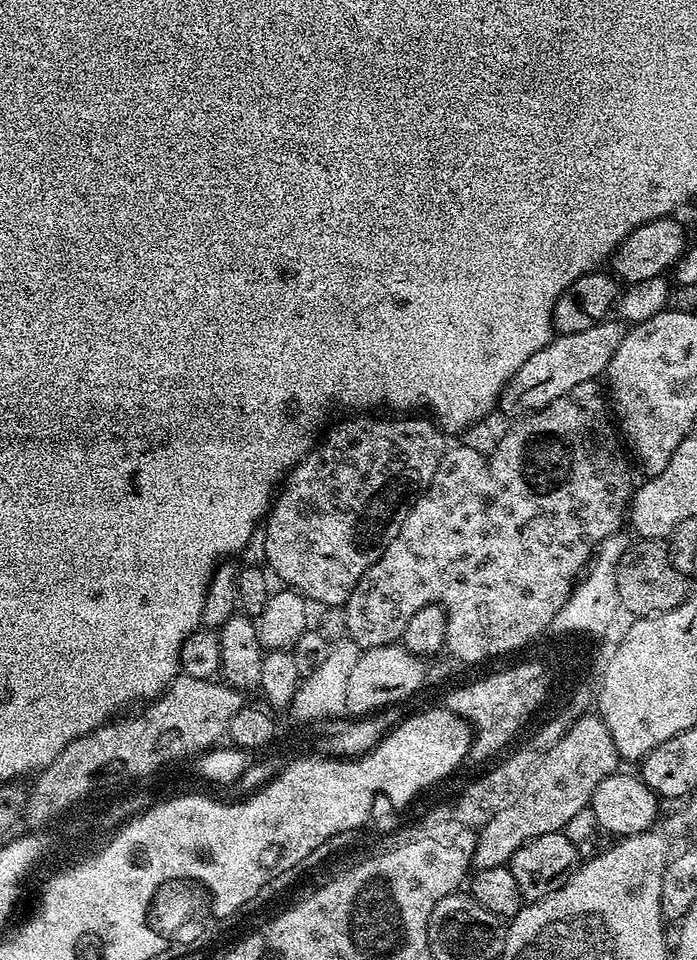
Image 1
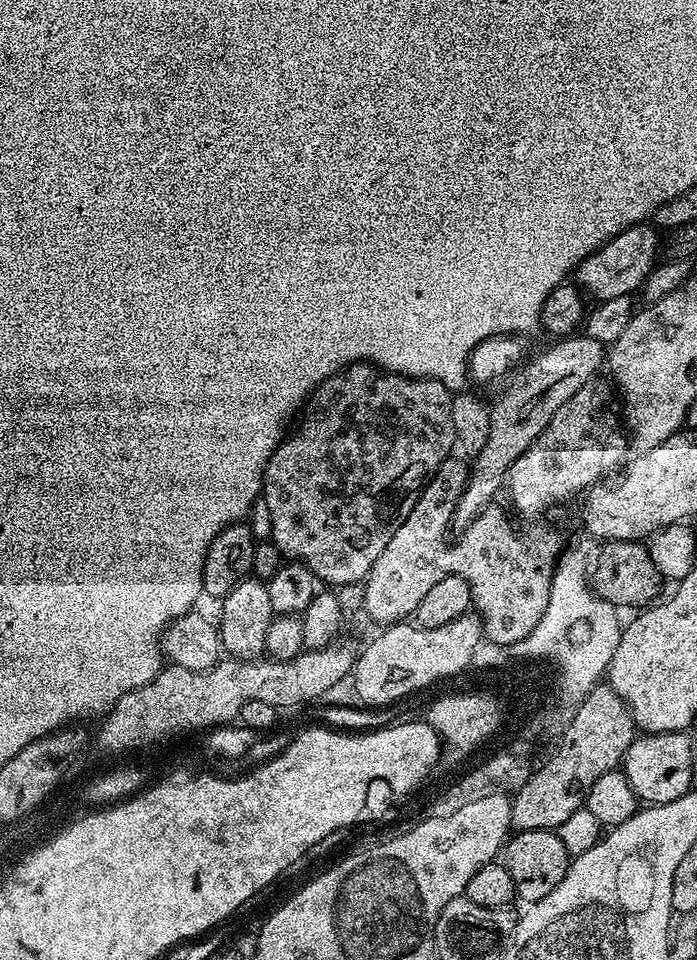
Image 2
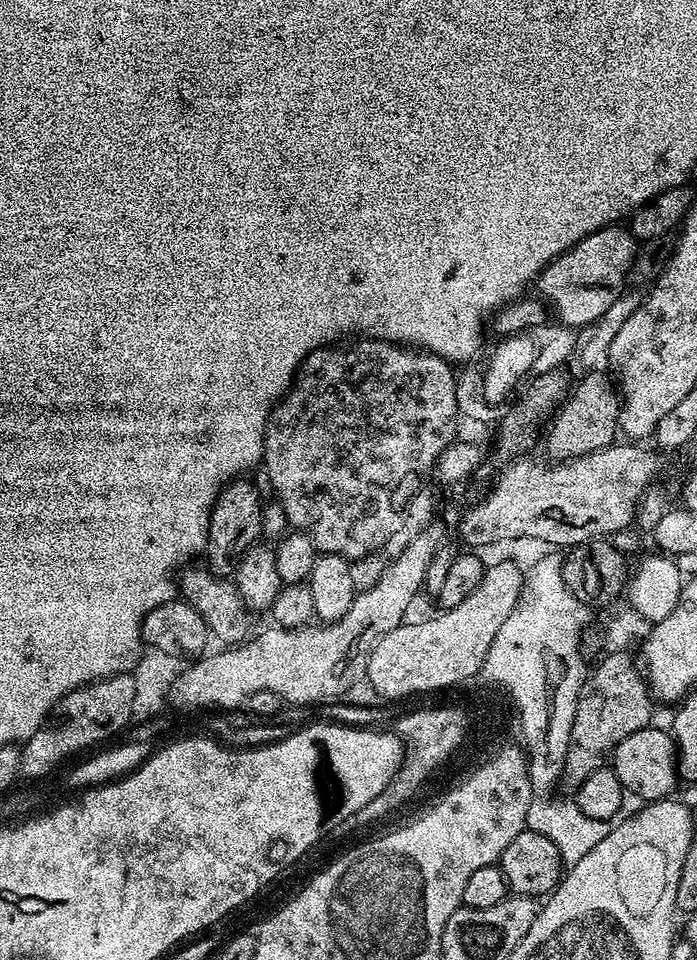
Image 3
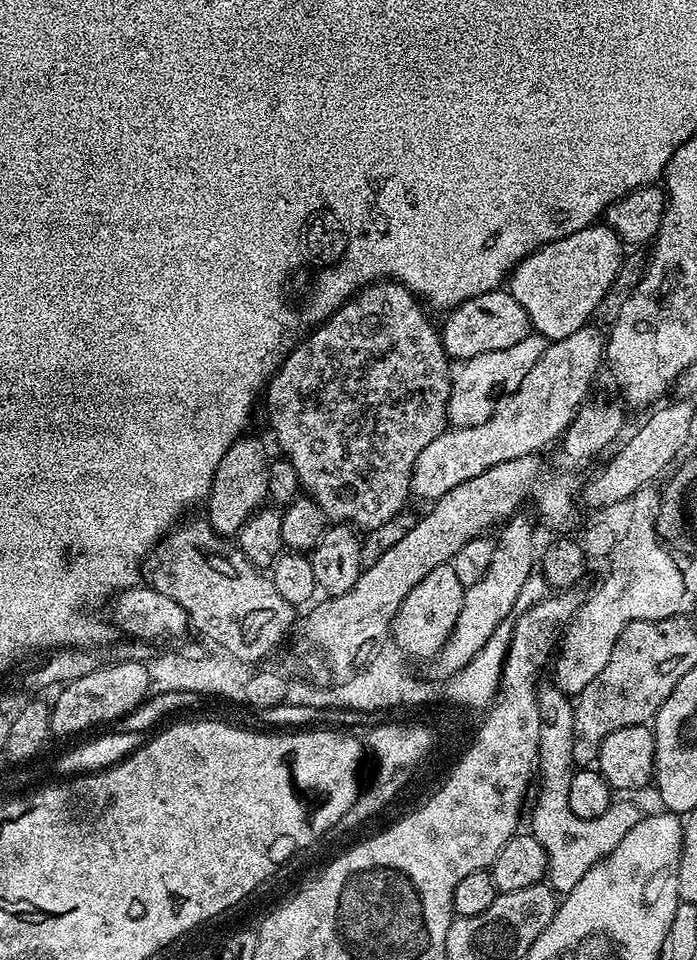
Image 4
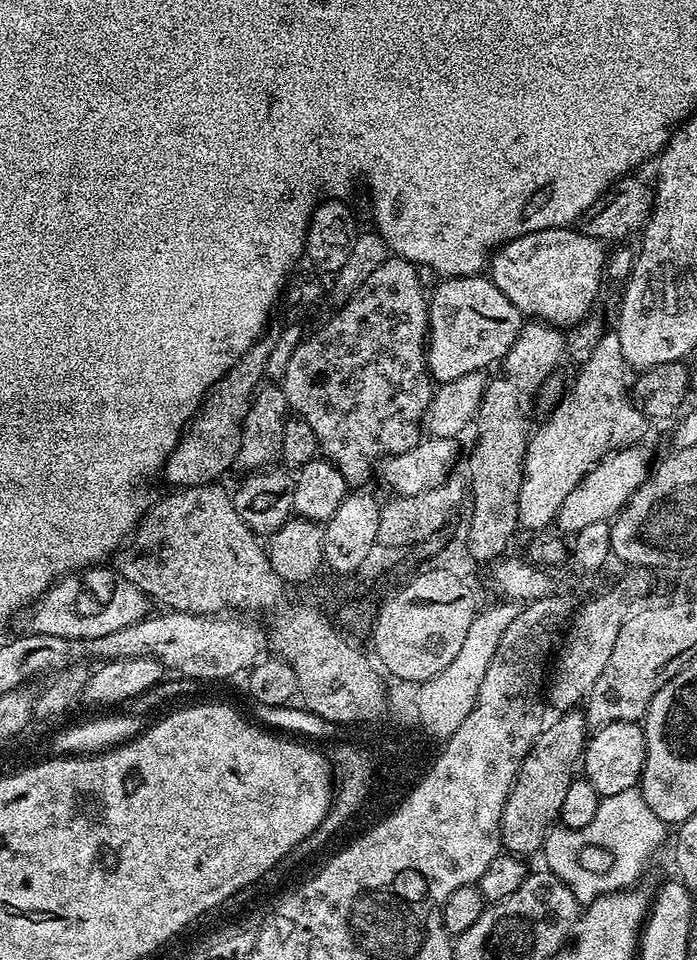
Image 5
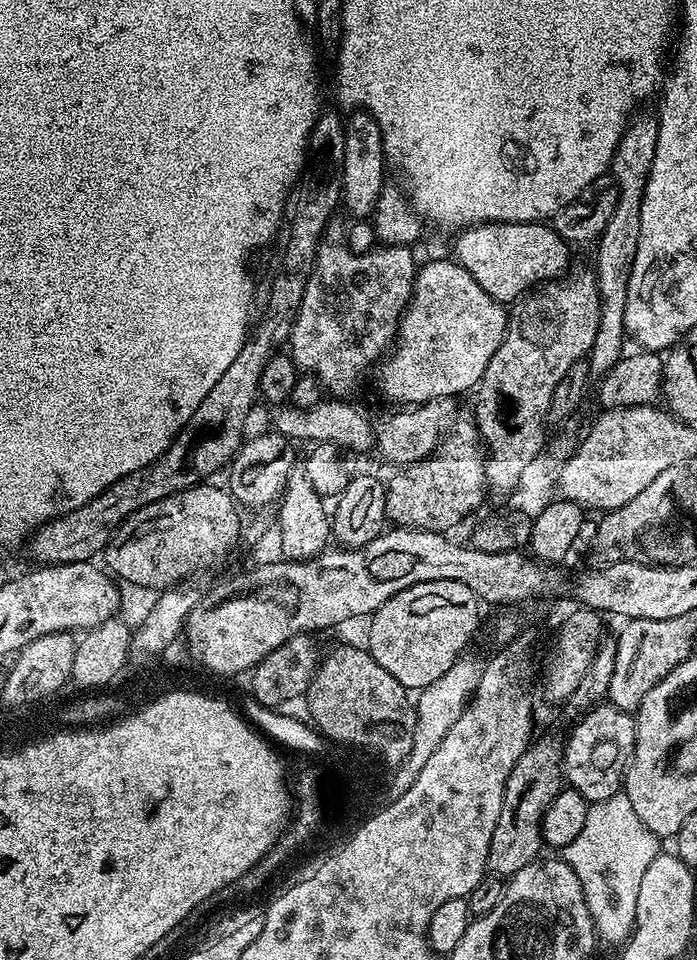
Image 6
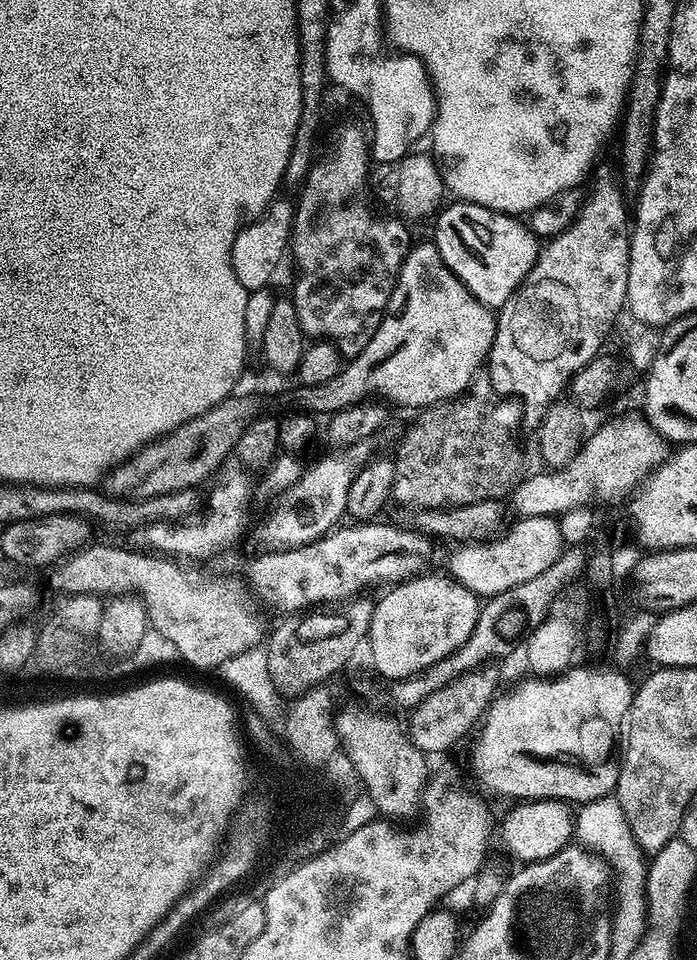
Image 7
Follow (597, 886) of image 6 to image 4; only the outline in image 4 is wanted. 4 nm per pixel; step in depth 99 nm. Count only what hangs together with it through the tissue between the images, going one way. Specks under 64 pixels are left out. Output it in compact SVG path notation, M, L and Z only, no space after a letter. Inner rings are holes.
M541 687L538 692L540 703L540 754L538 757L538 784L536 805L532 808L531 835L542 842L548 855L547 883L557 893L566 894L582 882L582 878L600 860L605 860L622 842L624 835L642 818L631 799L620 798L598 818L578 818L568 805L568 778L574 768L572 759L572 735L574 734L573 701L559 688Z

